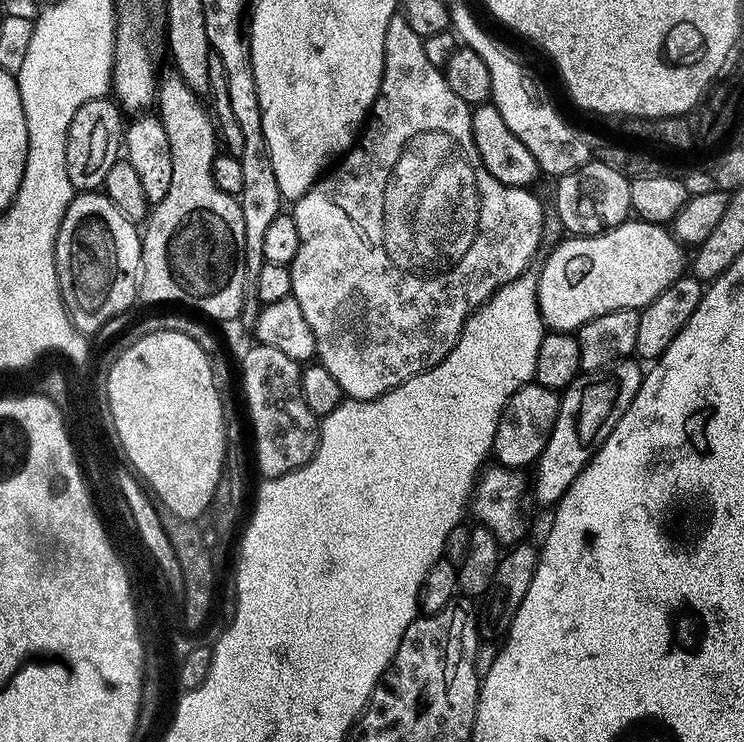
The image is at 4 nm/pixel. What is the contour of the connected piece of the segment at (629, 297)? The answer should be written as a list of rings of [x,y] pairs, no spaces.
[[[629,218],[623,224],[595,236],[575,236],[564,238],[538,268],[536,293],[538,294],[538,310],[545,325],[554,332],[575,333],[590,318],[598,318],[598,314],[610,314],[610,310],[642,309],[670,282],[685,275],[685,245],[681,244],[665,225],[651,224],[645,220]]]

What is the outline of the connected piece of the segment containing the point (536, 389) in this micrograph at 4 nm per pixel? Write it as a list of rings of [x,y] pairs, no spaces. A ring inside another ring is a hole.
[[[535,382],[523,384],[506,402],[502,414],[498,418],[498,430],[494,430],[494,442],[491,455],[496,456],[495,463],[501,468],[524,470],[535,465],[542,450],[546,450],[546,442],[554,430],[554,422],[558,418],[561,393],[554,388],[547,388]]]

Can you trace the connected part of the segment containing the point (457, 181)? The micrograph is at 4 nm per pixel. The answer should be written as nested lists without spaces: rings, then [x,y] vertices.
[[[403,15],[392,17],[390,26],[386,26],[384,73],[376,100],[372,103],[371,119],[339,163],[321,176],[301,200],[295,201],[293,208],[296,209],[290,212],[298,226],[298,254],[294,254],[294,262],[290,265],[291,296],[298,302],[302,318],[306,318],[306,326],[310,326],[310,334],[314,334],[315,359],[323,368],[330,370],[334,378],[338,378],[341,393],[354,400],[378,398],[402,382],[414,378],[419,372],[438,366],[438,362],[442,362],[446,354],[454,350],[458,338],[464,332],[464,324],[473,311],[481,308],[502,286],[514,282],[529,271],[531,264],[528,263],[535,258],[540,239],[544,236],[544,208],[539,198],[528,188],[515,188],[498,182],[498,178],[494,178],[494,174],[482,166],[482,158],[478,158],[472,137],[472,108],[462,102],[454,90],[450,90],[450,82],[446,82],[438,64],[428,57],[424,44],[425,37],[414,34],[414,30],[410,30],[410,22],[406,22]]]

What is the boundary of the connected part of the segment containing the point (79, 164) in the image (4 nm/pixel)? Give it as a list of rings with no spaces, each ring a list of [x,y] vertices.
[[[112,98],[91,100],[78,106],[78,114],[74,114],[66,134],[66,174],[70,174],[70,182],[77,193],[103,189],[106,174],[110,174],[110,166],[114,166],[117,159],[118,138],[123,137],[126,127],[120,116],[122,109]]]

